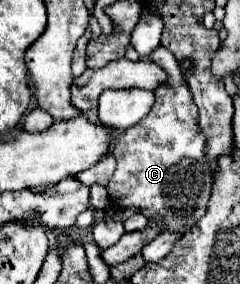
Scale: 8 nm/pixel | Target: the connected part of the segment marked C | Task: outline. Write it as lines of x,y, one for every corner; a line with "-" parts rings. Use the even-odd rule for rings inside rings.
157,47
155,53
151,55
151,61
157,63
167,73
169,81
155,89
155,105
151,107
151,113
141,123
137,123
129,131
121,131
113,135
111,151
117,159
117,169
107,183
107,191
115,207
119,209
135,207
137,213
143,213
147,219
157,221
159,225
163,225
165,231
177,231
179,235
185,235
203,217
203,211
207,211
213,173
203,151
205,137
197,127
197,107
195,101
191,99
191,89
185,83
179,61
165,47

